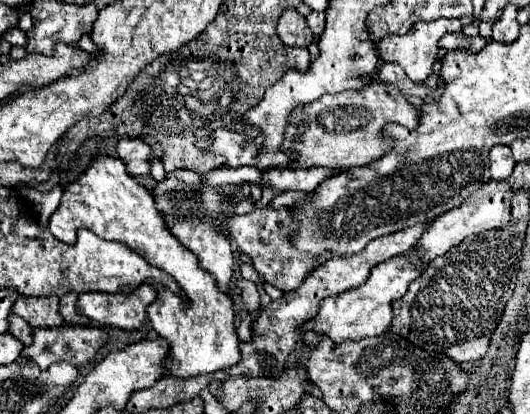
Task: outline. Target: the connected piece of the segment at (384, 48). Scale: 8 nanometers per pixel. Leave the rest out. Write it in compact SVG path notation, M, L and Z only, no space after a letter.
M442 18L430 21L430 23L420 21L420 23L412 25L412 29L402 37L400 35L392 35L392 37L380 39L378 55L386 63L398 63L414 83L422 83L432 73L432 65L434 65L436 55L438 55L438 41L442 39L442 35L448 32L461 32L462 27L459 19Z

